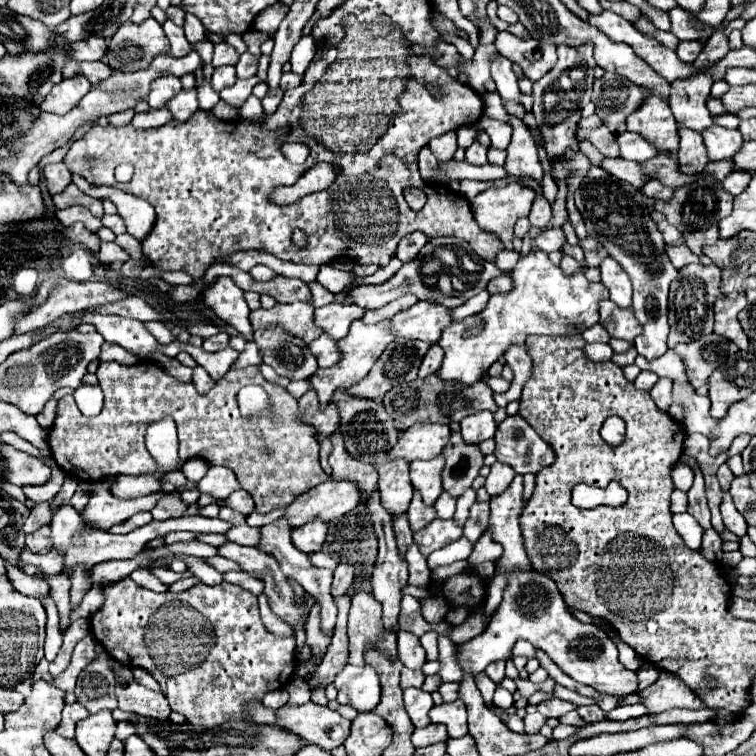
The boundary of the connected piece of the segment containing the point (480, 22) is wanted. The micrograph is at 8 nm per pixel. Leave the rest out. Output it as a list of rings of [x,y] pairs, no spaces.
[[[472,11],[468,15],[468,19],[474,25],[478,25],[478,29],[480,29],[480,43],[494,43],[496,35],[498,35],[498,29],[492,25],[492,21],[488,17],[480,17],[476,11]]]

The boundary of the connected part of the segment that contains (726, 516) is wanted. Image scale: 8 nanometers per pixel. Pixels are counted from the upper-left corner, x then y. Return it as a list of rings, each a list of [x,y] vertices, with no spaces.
[[[730,493],[724,495],[724,501],[722,501],[722,505],[720,505],[720,513],[722,513],[724,525],[726,525],[728,531],[732,531],[732,533],[746,533],[748,523],[746,523],[746,519],[744,519],[744,515],[734,507]]]

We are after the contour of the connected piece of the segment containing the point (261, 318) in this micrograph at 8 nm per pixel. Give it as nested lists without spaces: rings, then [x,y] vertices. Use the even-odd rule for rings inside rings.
[[[294,302],[276,303],[272,309],[254,309],[250,313],[250,323],[254,329],[282,325],[288,333],[304,339],[306,343],[320,337],[324,331],[314,323],[314,305],[312,303]]]

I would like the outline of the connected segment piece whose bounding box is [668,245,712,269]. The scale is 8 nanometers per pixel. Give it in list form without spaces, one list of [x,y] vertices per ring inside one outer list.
[[[670,245],[668,247],[668,257],[672,261],[672,265],[676,265],[676,269],[688,265],[688,263],[702,263],[702,265],[712,265],[712,261],[708,257],[698,257],[694,255],[688,245]]]

